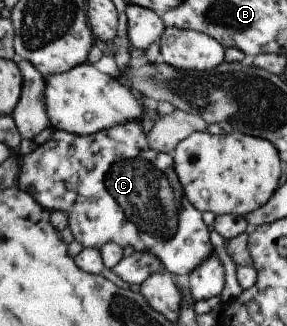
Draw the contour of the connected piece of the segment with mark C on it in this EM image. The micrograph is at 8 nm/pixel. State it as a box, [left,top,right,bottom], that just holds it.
[16,122,215,275]

